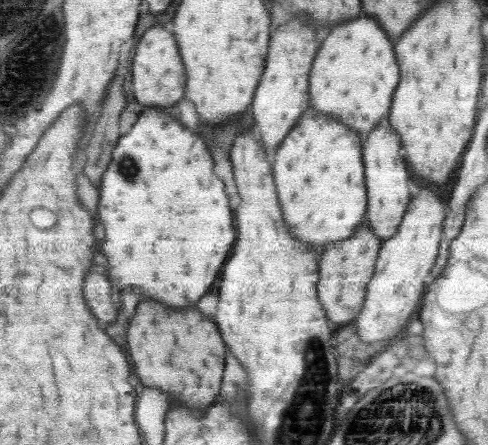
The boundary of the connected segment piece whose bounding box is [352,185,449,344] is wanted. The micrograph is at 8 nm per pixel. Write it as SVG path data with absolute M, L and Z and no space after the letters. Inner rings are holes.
M414 185L412 197L397 234L381 244L363 308L352 322L356 326L356 336L364 344L393 338L407 326L410 314L426 291L425 281L431 268L436 264L449 206L442 202L438 190L430 186Z

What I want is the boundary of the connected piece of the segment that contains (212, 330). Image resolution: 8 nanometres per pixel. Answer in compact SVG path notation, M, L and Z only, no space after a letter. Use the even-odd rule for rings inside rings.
M144 300L138 304L136 314L128 324L128 350L136 366L136 376L148 388L158 388L168 392L170 405L178 402L182 408L206 410L212 406L220 392L222 372L224 372L224 342L216 326L204 320L196 308L188 310L168 310L162 303ZM206 402L206 404L188 404Z

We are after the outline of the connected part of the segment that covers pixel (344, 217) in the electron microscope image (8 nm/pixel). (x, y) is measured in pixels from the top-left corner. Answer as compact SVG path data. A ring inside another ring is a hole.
M308 108L280 142L271 157L272 173L284 226L294 241L308 244L321 254L330 243L346 241L354 236L354 230L365 218L368 199L361 148L360 136L354 130L314 108Z

